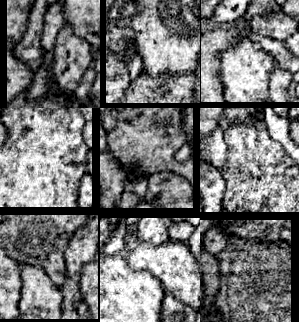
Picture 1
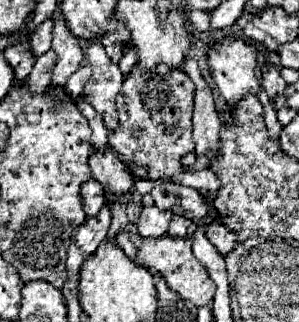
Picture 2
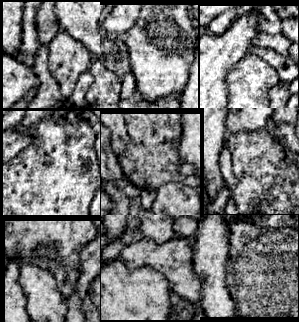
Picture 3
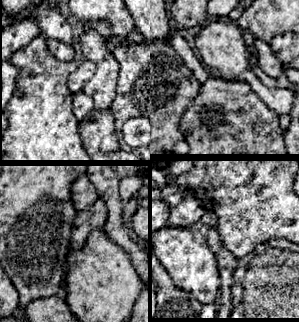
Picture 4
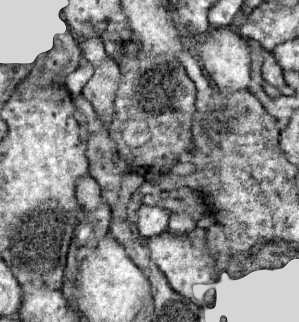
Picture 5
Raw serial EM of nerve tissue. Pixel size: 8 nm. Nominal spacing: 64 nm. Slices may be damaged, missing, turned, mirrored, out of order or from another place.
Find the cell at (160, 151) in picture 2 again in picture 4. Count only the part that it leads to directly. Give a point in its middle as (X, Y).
(150, 77)

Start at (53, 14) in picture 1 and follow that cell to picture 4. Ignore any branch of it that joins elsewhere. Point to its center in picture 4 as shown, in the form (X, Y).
(26, 226)

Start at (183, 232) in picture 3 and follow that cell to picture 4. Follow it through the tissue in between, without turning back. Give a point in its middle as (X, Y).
(189, 213)

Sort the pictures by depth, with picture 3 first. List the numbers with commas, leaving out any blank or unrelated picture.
3, 1, 2, 5, 4

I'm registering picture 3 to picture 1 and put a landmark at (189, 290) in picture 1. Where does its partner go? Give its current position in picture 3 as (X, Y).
(190, 285)

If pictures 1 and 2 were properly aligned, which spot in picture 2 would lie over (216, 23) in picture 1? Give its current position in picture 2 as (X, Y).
(214, 29)

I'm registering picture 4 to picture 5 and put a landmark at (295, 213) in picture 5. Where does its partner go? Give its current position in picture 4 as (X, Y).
(297, 209)

